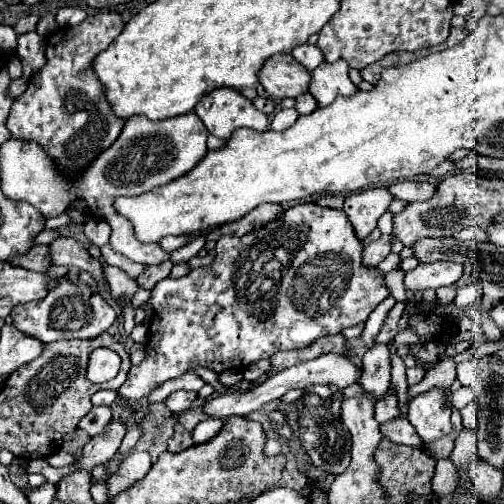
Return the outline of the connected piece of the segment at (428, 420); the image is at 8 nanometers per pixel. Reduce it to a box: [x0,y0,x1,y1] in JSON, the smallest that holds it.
[409,388,453,444]

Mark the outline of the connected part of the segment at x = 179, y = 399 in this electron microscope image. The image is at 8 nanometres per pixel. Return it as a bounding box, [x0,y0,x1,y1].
[165,390,197,412]

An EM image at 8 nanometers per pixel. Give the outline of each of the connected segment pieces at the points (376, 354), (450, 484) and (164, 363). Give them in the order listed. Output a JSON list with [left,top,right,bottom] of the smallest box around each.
[[363,344,391,398],[433,460,459,496],[117,202,389,402]]

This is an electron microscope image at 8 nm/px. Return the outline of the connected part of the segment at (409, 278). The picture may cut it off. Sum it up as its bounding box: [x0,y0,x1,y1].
[405,262,463,292]

